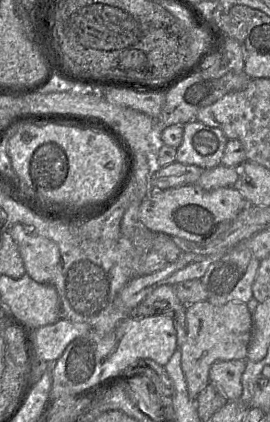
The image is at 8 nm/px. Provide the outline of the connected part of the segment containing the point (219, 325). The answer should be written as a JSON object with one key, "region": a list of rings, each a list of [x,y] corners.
{"region":[[[200,301],[186,306],[186,338],[180,351],[181,369],[184,374],[187,390],[192,399],[209,381],[211,365],[216,361],[246,360],[250,343],[253,314],[247,303],[228,302],[224,305],[213,305],[208,301]]]}

